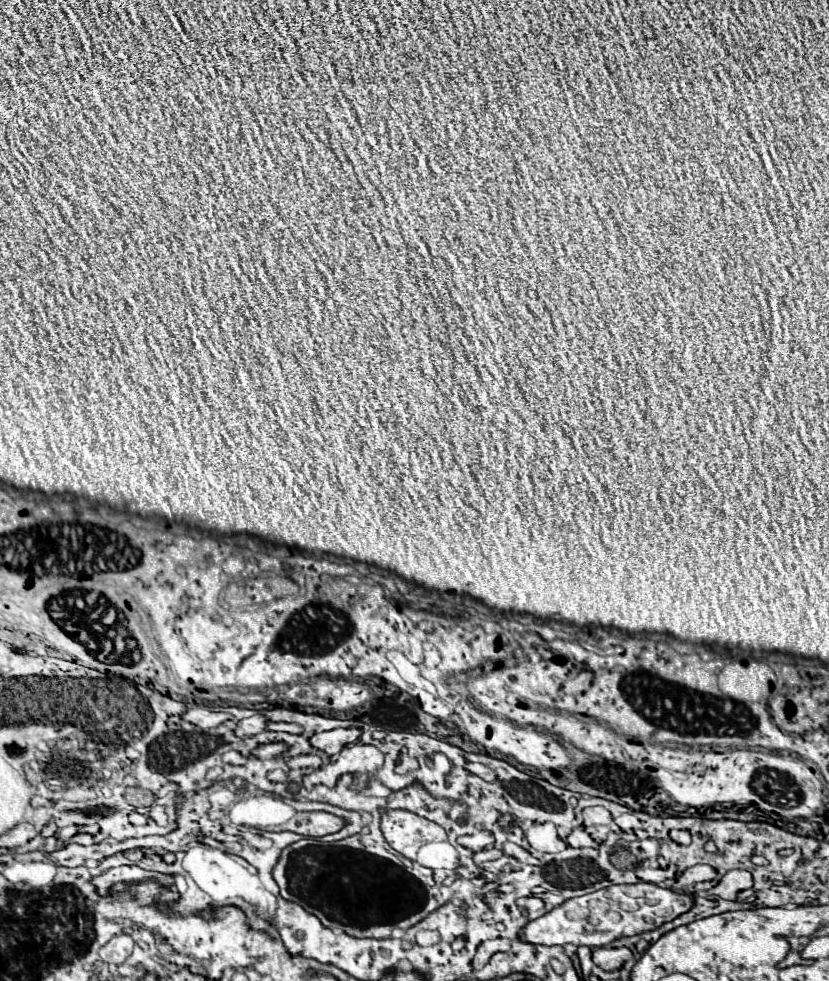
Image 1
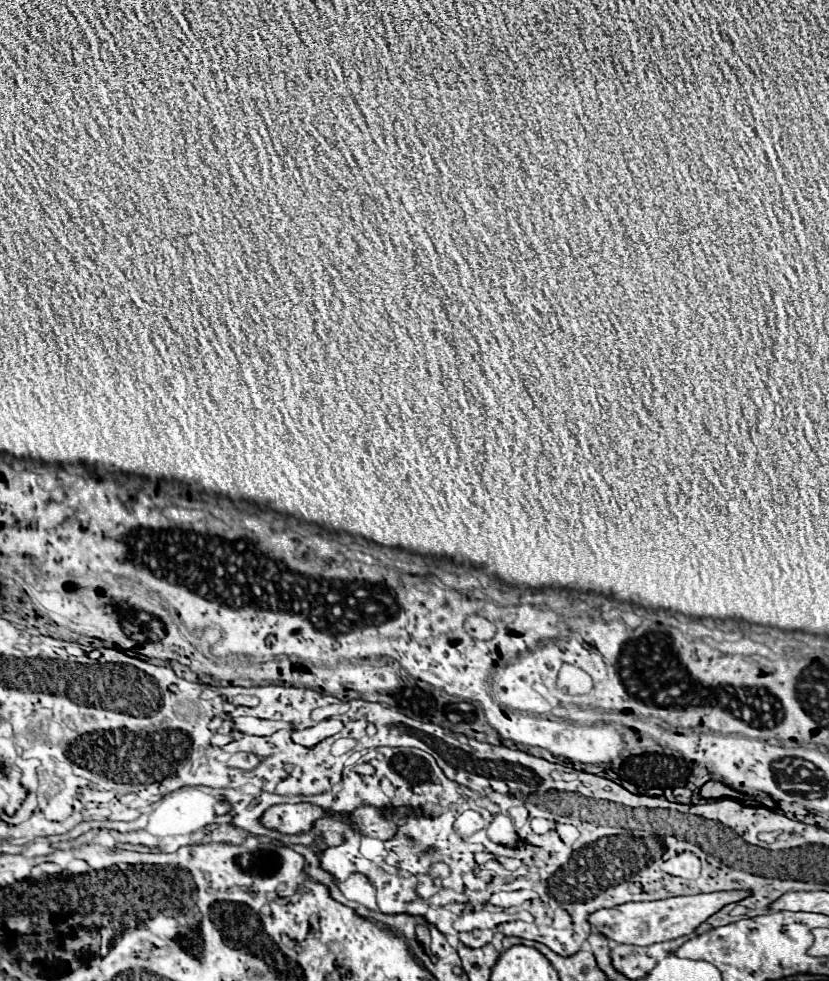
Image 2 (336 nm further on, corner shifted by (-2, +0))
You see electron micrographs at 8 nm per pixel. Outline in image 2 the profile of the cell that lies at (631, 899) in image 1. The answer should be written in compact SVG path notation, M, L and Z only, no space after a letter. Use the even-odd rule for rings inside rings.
M745 890L737 892L711 892L711 894L695 894L695 896L673 896L665 900L653 902L625 902L615 908L601 908L589 914L587 922L591 930L603 934L607 940L617 944L633 944L633 946L649 946L655 942L673 940L685 934L691 934L699 924L703 924L711 914L721 910L729 902L737 902L749 896Z

